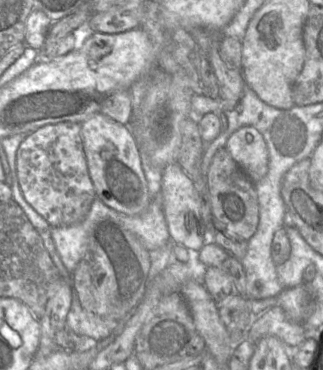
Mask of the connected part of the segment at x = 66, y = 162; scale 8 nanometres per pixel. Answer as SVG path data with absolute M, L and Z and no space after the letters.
M61 122L28 134L16 153L16 173L23 197L50 227L82 221L96 198L81 137L81 123Z

